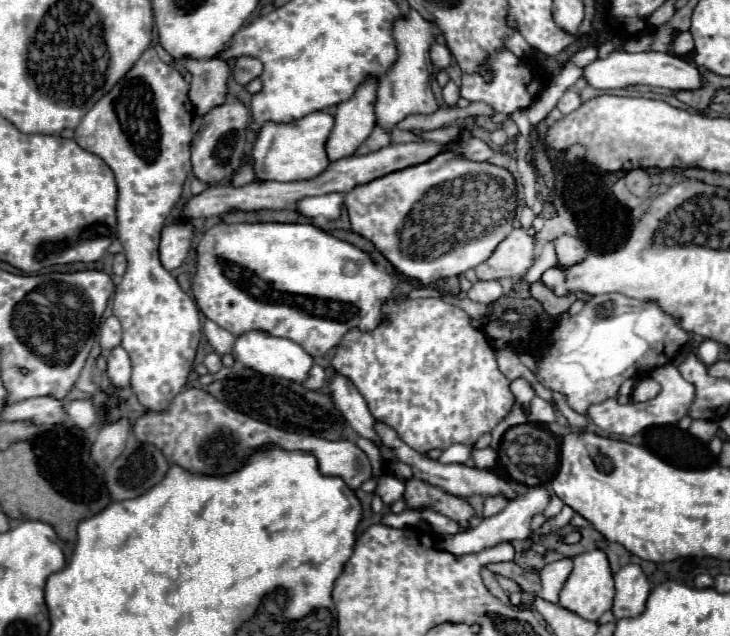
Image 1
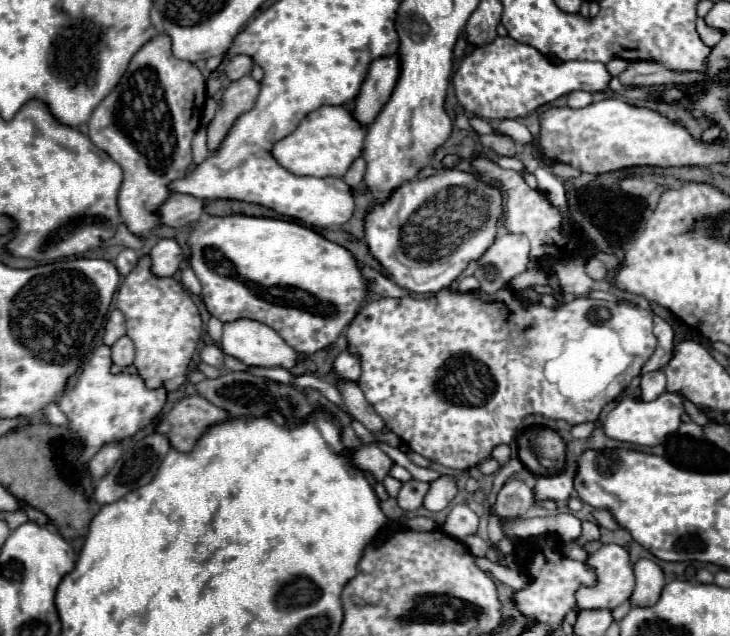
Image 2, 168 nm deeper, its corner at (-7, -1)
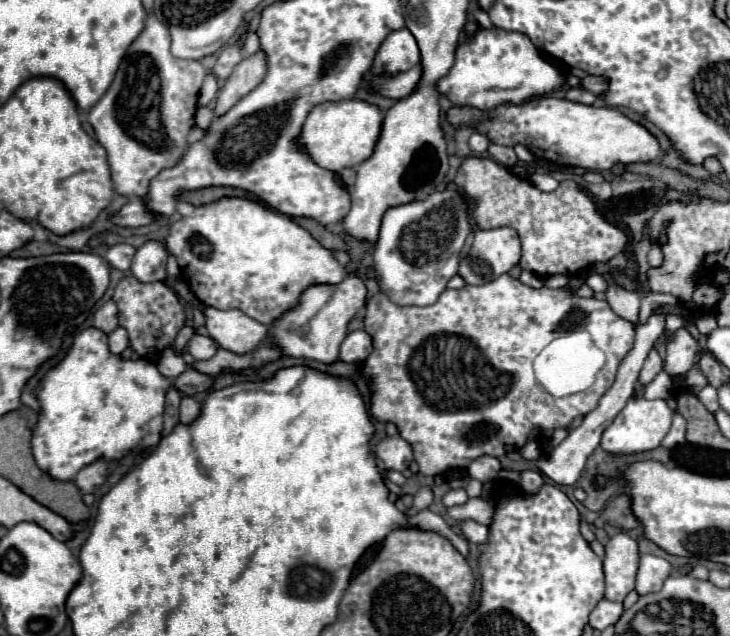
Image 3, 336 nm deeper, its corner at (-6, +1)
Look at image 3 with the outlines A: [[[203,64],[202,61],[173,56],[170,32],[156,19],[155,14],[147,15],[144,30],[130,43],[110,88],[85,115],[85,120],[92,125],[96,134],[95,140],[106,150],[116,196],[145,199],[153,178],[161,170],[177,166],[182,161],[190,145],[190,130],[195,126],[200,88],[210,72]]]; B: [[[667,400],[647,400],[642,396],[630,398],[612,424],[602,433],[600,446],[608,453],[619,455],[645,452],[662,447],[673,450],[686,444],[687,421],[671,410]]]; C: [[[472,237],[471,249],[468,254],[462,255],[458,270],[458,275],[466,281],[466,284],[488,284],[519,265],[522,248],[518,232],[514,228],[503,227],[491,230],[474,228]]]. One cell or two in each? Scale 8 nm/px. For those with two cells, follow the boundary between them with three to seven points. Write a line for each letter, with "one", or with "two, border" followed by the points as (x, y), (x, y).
A: one
B: two, border (674, 412), (669, 429), (661, 440), (661, 444)
C: one

